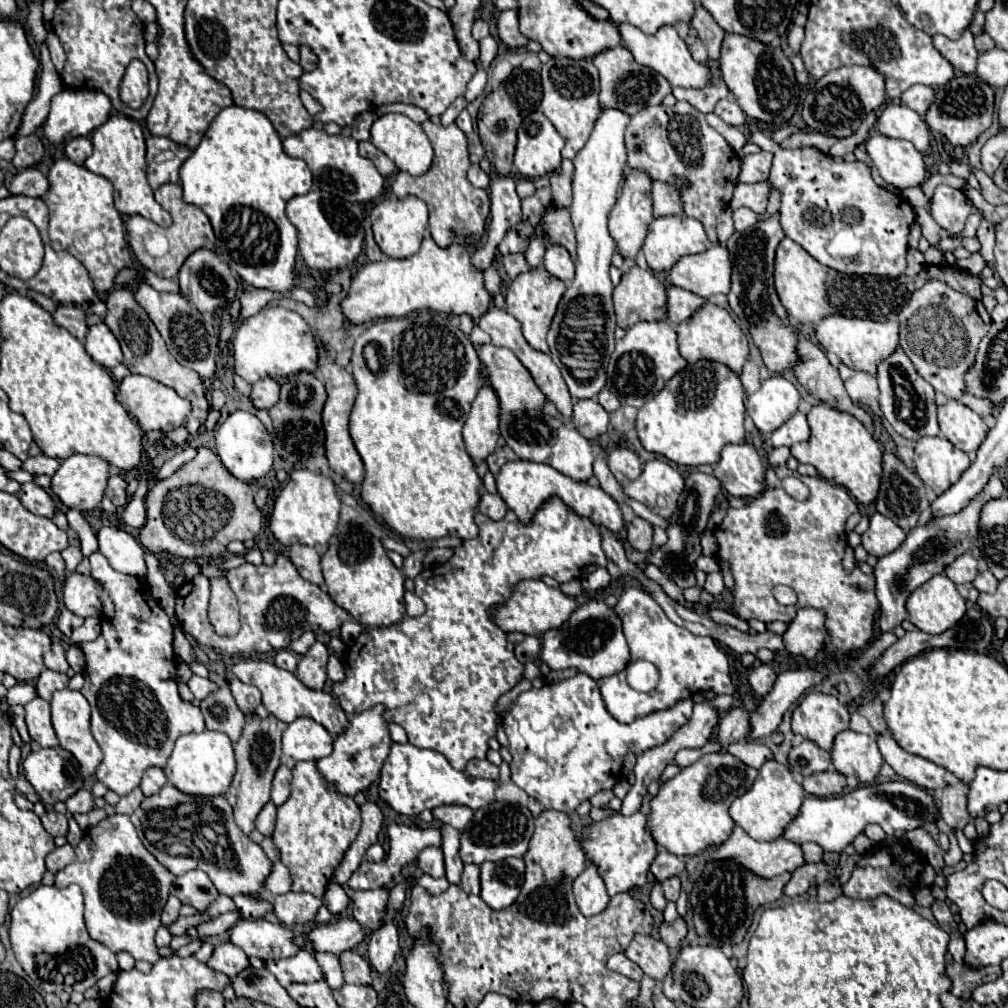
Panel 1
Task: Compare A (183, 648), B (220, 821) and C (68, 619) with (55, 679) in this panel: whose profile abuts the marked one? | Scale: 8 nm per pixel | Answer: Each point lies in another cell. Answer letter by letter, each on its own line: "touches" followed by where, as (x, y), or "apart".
A: apart
B: apart
C: apart

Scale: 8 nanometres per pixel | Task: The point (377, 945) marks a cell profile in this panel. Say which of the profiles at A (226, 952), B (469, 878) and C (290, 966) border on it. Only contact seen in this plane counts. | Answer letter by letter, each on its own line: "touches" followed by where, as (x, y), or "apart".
A: apart
B: apart
C: apart

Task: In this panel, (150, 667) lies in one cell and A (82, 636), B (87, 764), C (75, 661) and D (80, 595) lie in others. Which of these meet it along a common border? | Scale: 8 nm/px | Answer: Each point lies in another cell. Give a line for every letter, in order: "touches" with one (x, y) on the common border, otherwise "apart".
A: touches (97, 636)
B: touches (92, 733)
C: touches (84, 657)
D: touches (100, 593)

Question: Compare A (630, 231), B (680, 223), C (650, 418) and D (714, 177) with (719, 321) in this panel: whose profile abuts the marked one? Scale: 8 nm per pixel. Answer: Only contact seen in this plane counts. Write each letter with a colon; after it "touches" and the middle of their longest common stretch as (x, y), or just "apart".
A: apart
B: apart
C: touches (716, 362)
D: apart

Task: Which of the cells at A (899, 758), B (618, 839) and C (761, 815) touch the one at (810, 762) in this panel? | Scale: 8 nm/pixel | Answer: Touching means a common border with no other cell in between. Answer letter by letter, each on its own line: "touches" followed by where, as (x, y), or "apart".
A: apart
B: apart
C: touches (791, 770)

